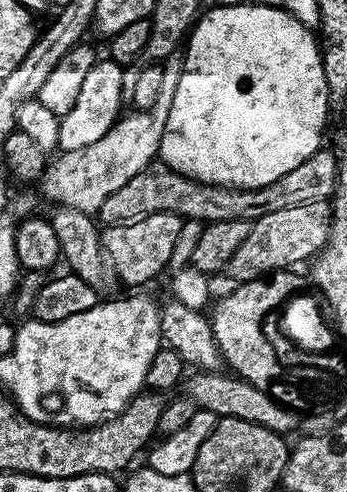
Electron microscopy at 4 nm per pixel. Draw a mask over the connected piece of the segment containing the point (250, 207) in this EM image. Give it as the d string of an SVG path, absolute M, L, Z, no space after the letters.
M155 161L145 167L132 181L127 181L100 209L96 212L97 218L103 219L106 225L121 225L143 215L152 213L172 213L184 219L201 219L203 224L216 221L240 221L241 219L255 220L268 217L268 213L276 213L276 209L288 209L292 205L313 203L321 200L322 171L317 162L301 163L292 173L284 173L272 185L264 185L256 189L247 187L225 187L215 183L201 183L178 171L173 171L168 164Z

